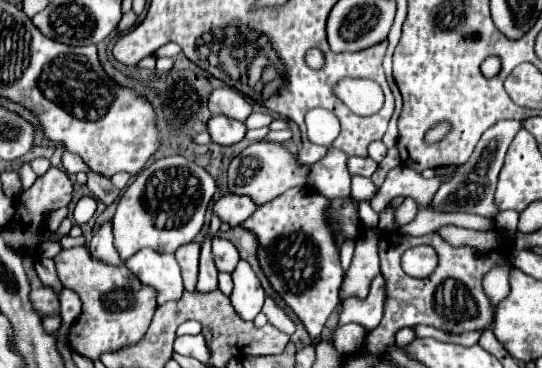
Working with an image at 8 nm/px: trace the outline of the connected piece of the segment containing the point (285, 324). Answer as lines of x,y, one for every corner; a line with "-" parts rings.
267,298
265,300
265,306
263,306
263,314
267,316
267,320
269,320
269,324
271,326
275,326
277,330
281,330
283,332
283,340
281,340
281,352
285,350
285,346
287,346
287,342
289,342
289,336
285,336
285,334
293,334
295,332
295,324
293,324
293,320
271,300
271,298

